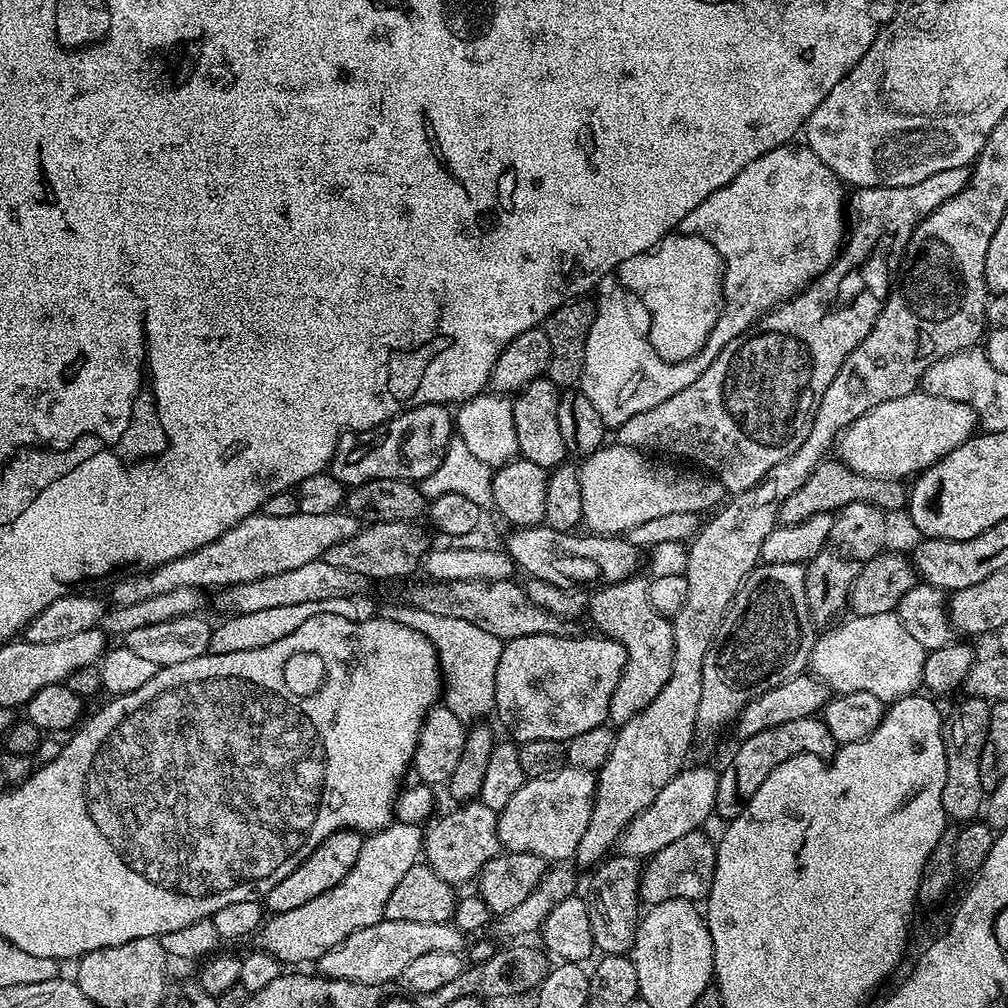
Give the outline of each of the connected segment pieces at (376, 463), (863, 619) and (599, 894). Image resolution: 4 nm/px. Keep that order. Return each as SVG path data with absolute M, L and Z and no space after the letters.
M423 404L408 408L377 428L344 433L332 455L330 474L345 486L370 482L374 478L419 482L438 470L453 439L454 416L445 405Z
M896 612L852 616L817 635L810 672L833 693L865 692L891 702L913 695L923 685L925 655L924 647L902 626Z
M616 854L605 859L595 871L597 872L592 876L592 893L587 893L586 896L592 943L606 956L622 956L631 953L638 917L642 912L641 861L634 856Z

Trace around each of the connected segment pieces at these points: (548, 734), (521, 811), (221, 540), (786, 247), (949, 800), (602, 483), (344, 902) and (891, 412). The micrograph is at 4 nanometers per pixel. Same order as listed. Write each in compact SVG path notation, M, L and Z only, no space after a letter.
M527 635L526 638L512 639L503 645L498 668L496 668L494 714L495 717L498 716L499 722L511 735L509 737L515 743L521 744L526 741L537 741L539 739L565 743L577 737L578 734L586 733L587 730L601 727L608 720L610 698L613 697L614 689L618 686L621 671L625 669L626 650L621 643L614 639L601 636L593 637L594 638L578 638L578 636Z
M565 766L546 778L525 779L518 794L514 794L514 798L510 798L510 802L506 802L504 809L498 813L496 839L509 853L534 854L546 862L571 861L578 850L578 842L582 842L582 834L586 834L586 826L590 826L590 814L595 801L596 776L586 770Z
M347 510L326 514L302 514L298 511L286 518L274 518L265 514L247 516L242 522L226 530L226 534L214 538L214 542L182 558L174 558L174 562L166 562L157 568L121 579L124 581L112 588L112 604L119 607L130 606L146 602L146 598L154 598L154 594L170 594L170 590L179 588L223 590L231 584L270 578L270 574L286 574L286 570L295 570L298 566L306 566L306 562L321 559L326 550L330 550L330 546L338 546L338 542L354 538L361 527L360 521L355 520Z
M789 142L754 158L742 170L738 170L738 174L730 178L730 182L726 182L722 190L714 190L710 198L698 202L698 206L694 206L694 210L690 210L690 214L682 218L679 231L686 235L700 236L710 242L724 260L724 275L728 277L728 312L724 312L724 320L716 324L716 332L712 332L708 348L704 348L700 356L694 356L696 360L688 360L688 364L680 364L680 368L664 368L647 337L651 318L642 312L628 316L626 305L635 305L638 302L637 294L624 287L620 281L613 281L609 275L600 279L594 292L596 312L590 334L586 338L584 373L578 388L586 394L586 398L590 398L594 410L602 414L602 422L609 429L614 430L619 424L626 422L626 418L634 418L634 414L654 410L658 402L666 402L666 398L678 394L678 390L686 390L686 386L700 377L702 370L706 370L706 366L710 366L710 362L718 358L718 354L728 343L747 332L777 304L796 295L801 288L807 288L839 256L846 239L845 185L811 148L795 148L796 146Z
M976 696L964 698L961 704L952 708L952 713L943 717L944 749L946 750L946 786L942 786L942 806L945 817L952 822L975 821L986 804L986 793L982 786L982 746L986 746L986 734L990 730L990 710L992 704Z
M606 444L601 446L598 451L592 452L591 455L585 457L581 466L579 467L579 486L582 490L582 504L583 504L583 525L587 528L591 533L595 535L613 535L620 536L626 534L633 529L634 526L642 526L645 522L650 522L655 518L662 518L663 515L667 514L676 514L676 513L705 513L719 507L723 500L725 499L726 493L724 491L724 487L720 484L720 481L715 477L712 477L708 474L703 474L697 472L698 474L694 474L692 472L684 472L674 466L670 466L668 464L664 464L662 462L656 462L654 458L651 458L647 453L641 452L639 449L634 449L630 447L622 447L617 444Z
M393 822L365 839L362 854L358 854L358 862L350 866L350 874L346 874L338 886L326 890L326 894L334 894L334 902L326 902L326 918L336 918L336 940L339 944L350 938L350 934L366 930L366 926L374 926L379 920L385 919L386 902L390 902L394 886L398 886L406 870L417 867L421 859L424 837L420 824Z
M917 390L902 398L882 402L874 406L874 410L866 410L862 418L840 435L838 459L863 476L903 481L904 476L915 477L950 454L950 450L962 446L962 442L969 440L977 428L976 412L970 406Z

